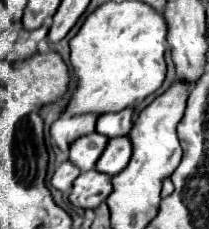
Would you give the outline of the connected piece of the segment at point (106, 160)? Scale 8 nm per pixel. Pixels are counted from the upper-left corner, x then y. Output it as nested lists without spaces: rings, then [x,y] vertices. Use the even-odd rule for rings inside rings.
[[[126,136],[108,140],[106,150],[102,152],[102,156],[96,162],[96,170],[104,172],[108,176],[116,176],[128,164],[130,152],[132,152],[132,146],[130,146],[130,140]]]

